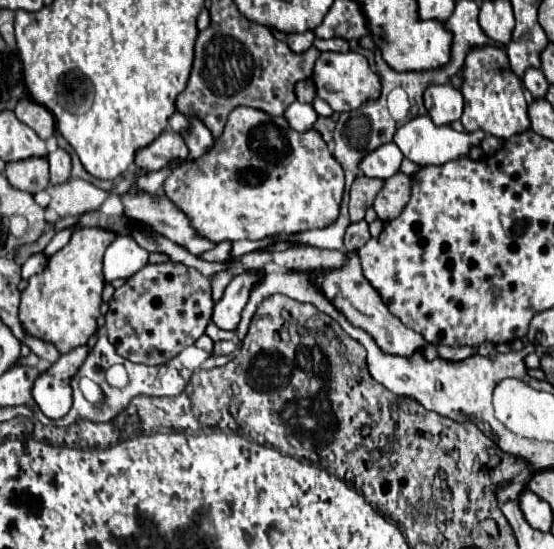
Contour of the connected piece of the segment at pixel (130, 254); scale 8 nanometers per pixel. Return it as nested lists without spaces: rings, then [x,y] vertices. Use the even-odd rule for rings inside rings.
[[[129,235],[117,237],[104,253],[103,274],[105,281],[111,283],[113,279],[129,279],[141,267],[147,265],[149,253],[139,247]]]

